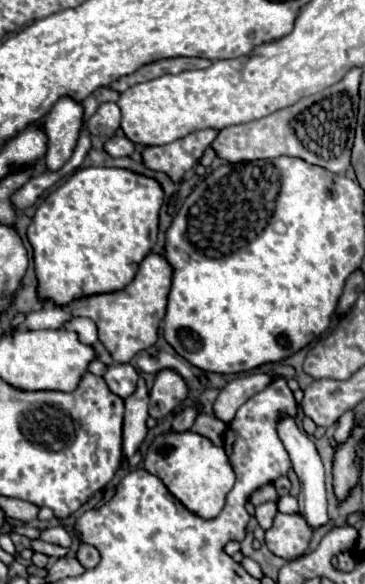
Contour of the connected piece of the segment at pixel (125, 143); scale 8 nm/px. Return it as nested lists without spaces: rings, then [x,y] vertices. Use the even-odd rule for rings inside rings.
[[[114,136],[104,144],[104,150],[112,158],[122,158],[122,156],[128,156],[134,152],[134,144],[126,136]]]

